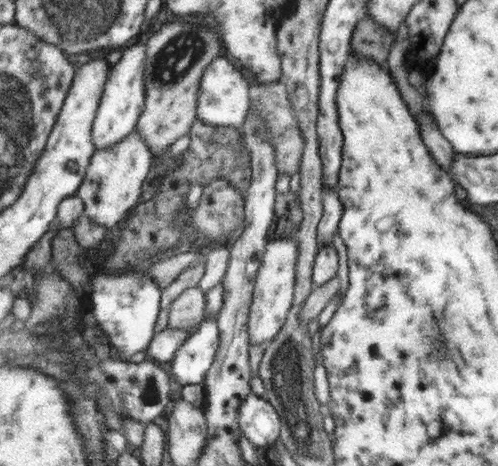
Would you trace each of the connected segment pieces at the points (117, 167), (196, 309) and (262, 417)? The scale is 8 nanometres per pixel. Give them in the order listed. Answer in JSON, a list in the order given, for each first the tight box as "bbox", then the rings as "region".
[{"bbox":[76,130,153,229],"region":[[[139,130],[129,134],[129,137],[119,145],[108,150],[97,151],[89,164],[83,184],[76,192],[76,195],[85,202],[85,215],[90,216],[93,223],[103,226],[105,229],[120,227],[119,222],[124,220],[124,218],[127,220],[132,212],[131,208],[135,208],[141,203],[139,198],[141,198],[141,192],[143,192],[145,178],[149,176],[153,157],[152,151],[145,143],[143,136],[139,134]]]},{"bbox":[168,286,206,329],"region":[[[200,286],[189,288],[171,304],[168,326],[172,329],[200,326],[205,320],[205,308],[206,292]]]},{"bbox":[239,392,282,448],"region":[[[253,392],[243,401],[239,424],[244,436],[256,447],[268,448],[281,440],[282,422],[277,409],[267,398]]]}]

